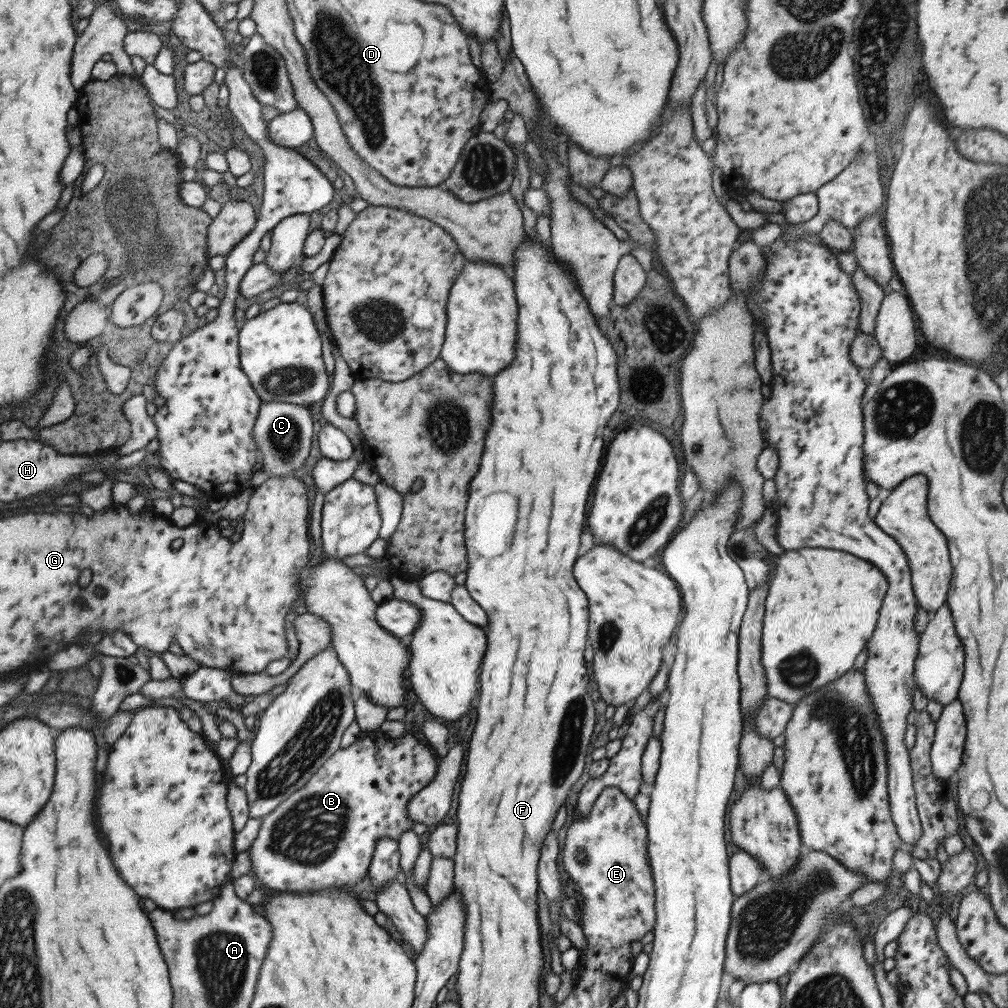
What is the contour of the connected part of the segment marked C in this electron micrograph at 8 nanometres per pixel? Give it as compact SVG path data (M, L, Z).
M261 401L251 433L258 450L260 469L269 473L269 477L291 476L309 454L313 436L310 409L301 404Z

